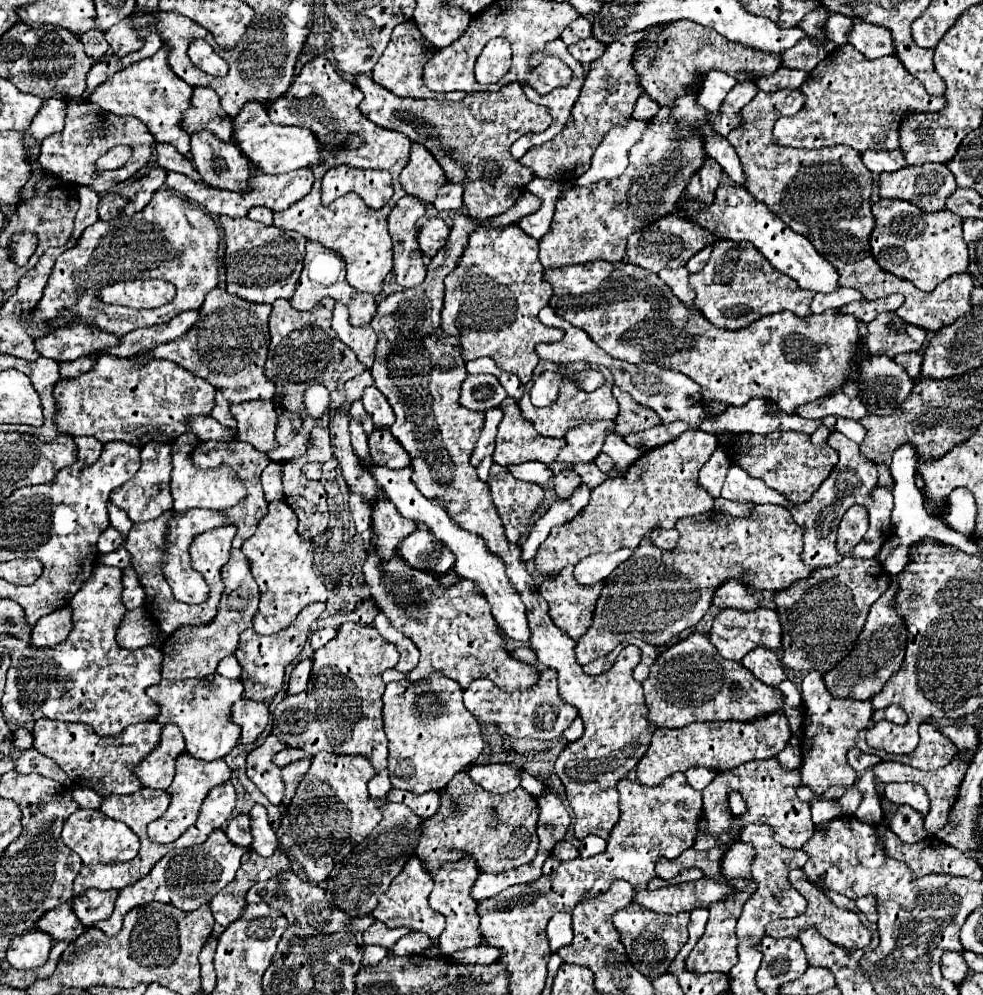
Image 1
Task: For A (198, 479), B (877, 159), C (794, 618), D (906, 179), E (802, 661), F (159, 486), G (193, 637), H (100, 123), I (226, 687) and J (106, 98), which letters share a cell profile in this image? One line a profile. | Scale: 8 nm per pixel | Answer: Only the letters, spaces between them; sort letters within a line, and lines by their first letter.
A
B
C E
D
F
G
H
I
J

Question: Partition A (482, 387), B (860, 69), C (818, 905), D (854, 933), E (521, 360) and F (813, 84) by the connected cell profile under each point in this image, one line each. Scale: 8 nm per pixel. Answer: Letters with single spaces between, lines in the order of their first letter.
A
B F
C D
E

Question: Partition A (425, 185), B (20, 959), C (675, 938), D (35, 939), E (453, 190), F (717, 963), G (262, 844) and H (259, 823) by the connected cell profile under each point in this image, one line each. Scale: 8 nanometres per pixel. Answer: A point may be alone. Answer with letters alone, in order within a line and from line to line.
A
B D
C
E
F
G H

